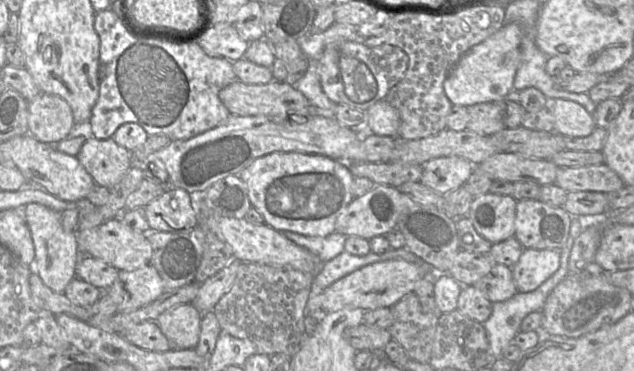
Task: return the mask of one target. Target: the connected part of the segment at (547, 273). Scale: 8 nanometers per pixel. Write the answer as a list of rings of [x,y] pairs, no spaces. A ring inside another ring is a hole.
[[[524,249],[518,262],[511,268],[518,293],[537,289],[559,268],[560,250]]]

